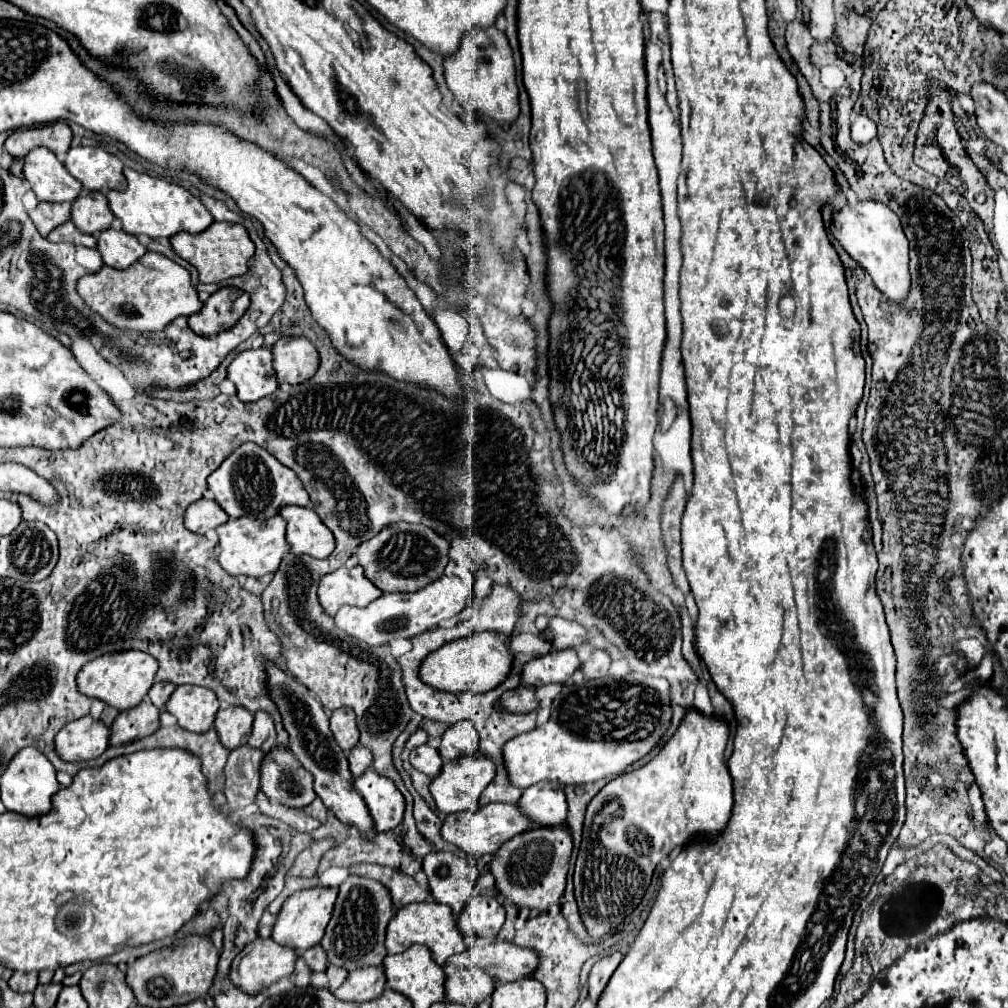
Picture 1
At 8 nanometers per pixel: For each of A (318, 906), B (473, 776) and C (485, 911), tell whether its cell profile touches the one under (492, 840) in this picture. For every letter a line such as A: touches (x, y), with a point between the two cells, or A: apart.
A: apart
B: touches (460, 811)
C: apart

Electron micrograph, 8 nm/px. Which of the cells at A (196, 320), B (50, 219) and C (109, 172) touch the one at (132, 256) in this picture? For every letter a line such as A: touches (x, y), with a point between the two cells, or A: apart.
A: apart
B: apart
C: apart

